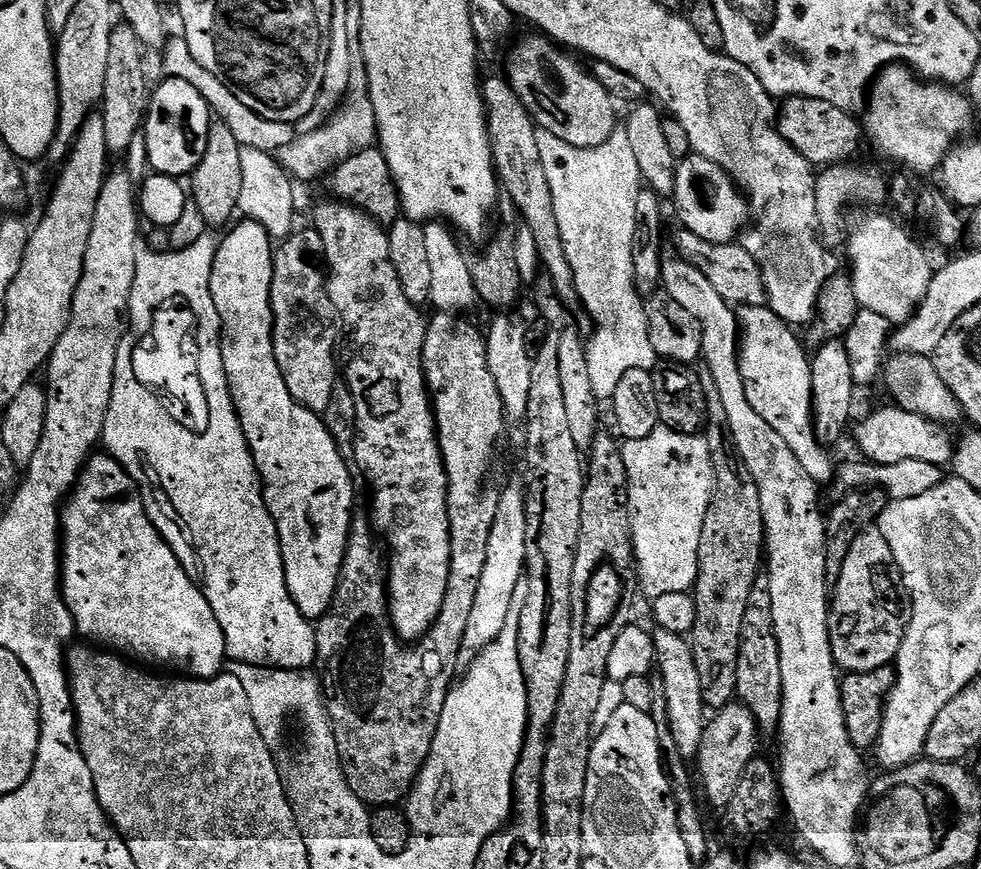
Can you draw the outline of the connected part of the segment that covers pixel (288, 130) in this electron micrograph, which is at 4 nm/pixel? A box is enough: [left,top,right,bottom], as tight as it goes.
[162,34,296,153]

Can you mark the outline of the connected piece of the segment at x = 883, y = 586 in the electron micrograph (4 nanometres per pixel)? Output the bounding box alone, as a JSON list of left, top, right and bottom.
[828,526,910,673]

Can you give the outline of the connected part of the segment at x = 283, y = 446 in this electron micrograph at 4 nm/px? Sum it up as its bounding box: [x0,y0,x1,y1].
[210,218,356,622]

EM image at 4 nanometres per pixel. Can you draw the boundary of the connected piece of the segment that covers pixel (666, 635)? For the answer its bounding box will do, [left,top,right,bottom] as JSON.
[656,631,706,762]

